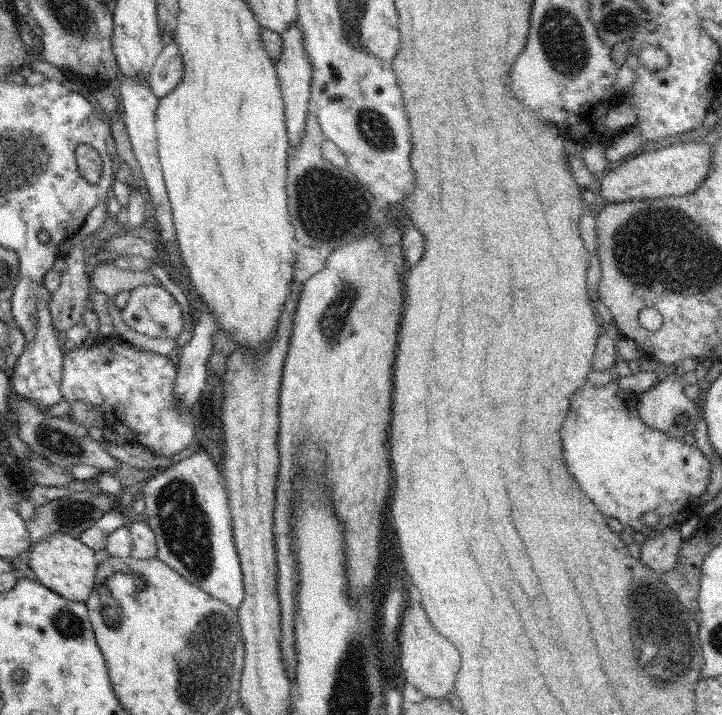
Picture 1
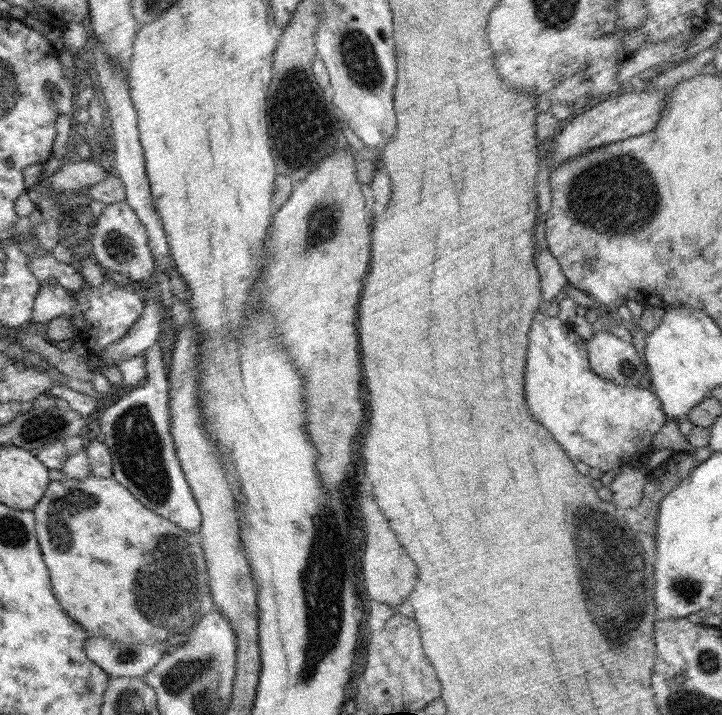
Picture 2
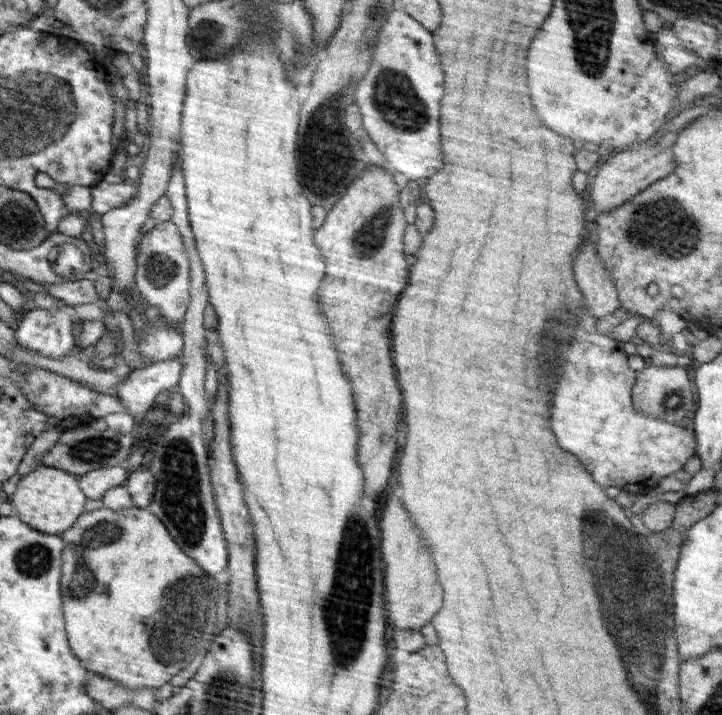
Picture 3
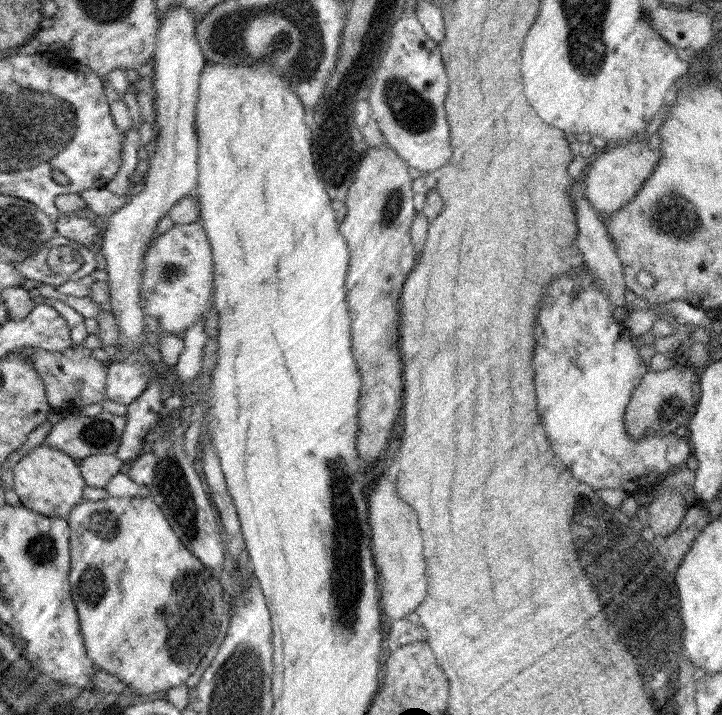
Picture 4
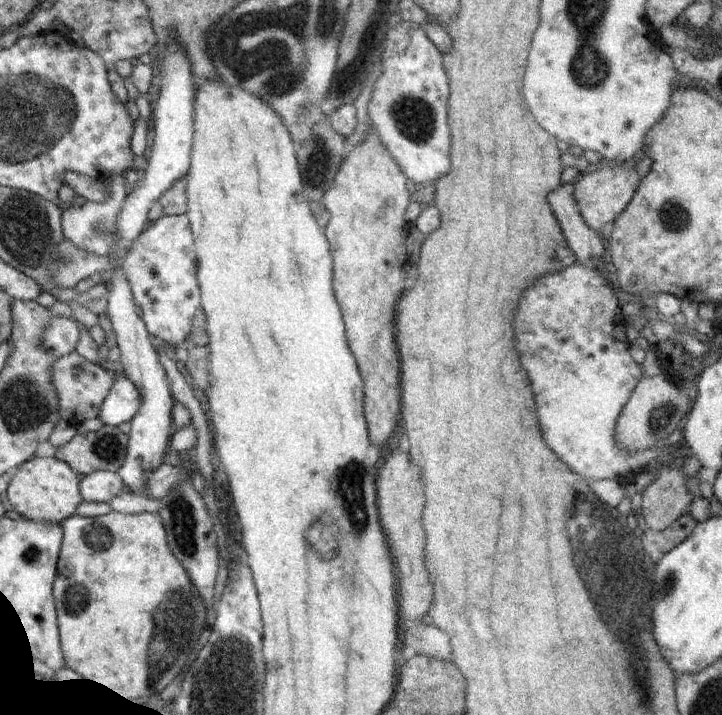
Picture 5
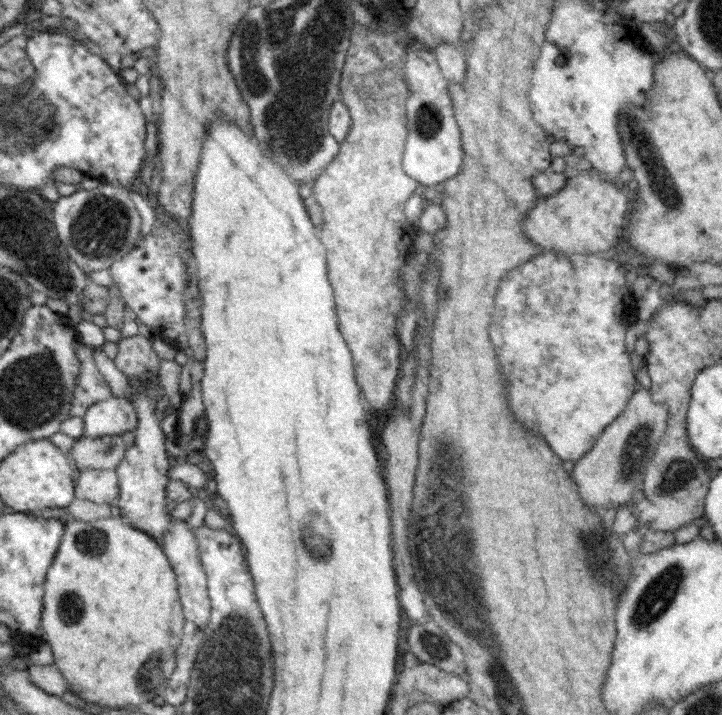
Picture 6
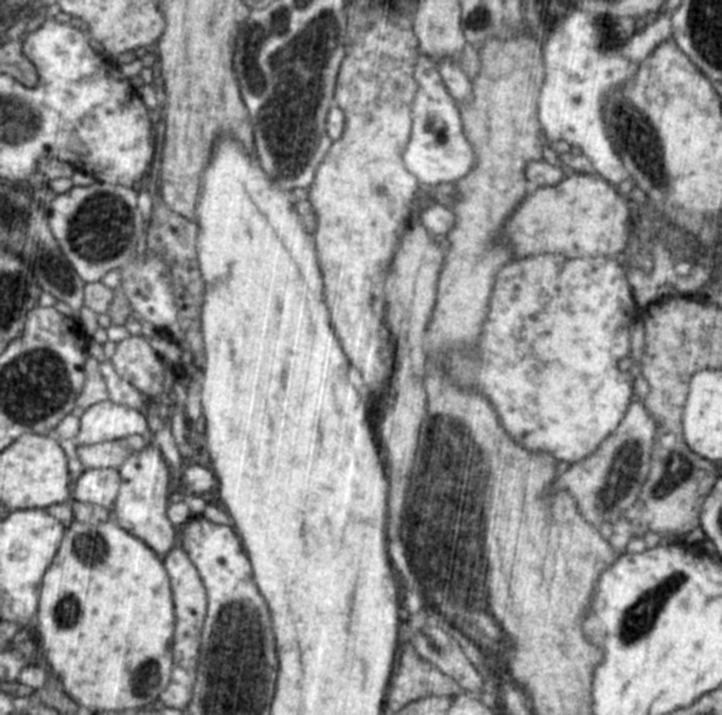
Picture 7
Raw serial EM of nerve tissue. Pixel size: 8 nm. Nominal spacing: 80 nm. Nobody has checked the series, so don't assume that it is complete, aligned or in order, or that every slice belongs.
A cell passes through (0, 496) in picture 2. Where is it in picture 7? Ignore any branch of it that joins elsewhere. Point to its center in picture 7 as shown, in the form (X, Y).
(32, 474)

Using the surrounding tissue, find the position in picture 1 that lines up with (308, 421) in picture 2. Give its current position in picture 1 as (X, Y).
(349, 490)

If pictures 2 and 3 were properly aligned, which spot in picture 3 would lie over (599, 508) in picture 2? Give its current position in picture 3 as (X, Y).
(627, 534)

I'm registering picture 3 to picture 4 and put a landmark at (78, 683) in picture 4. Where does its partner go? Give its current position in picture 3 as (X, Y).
(57, 684)

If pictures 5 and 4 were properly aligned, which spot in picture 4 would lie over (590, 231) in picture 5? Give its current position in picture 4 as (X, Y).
(597, 221)

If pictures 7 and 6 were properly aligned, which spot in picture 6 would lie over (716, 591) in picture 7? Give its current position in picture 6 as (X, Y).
(716, 591)

